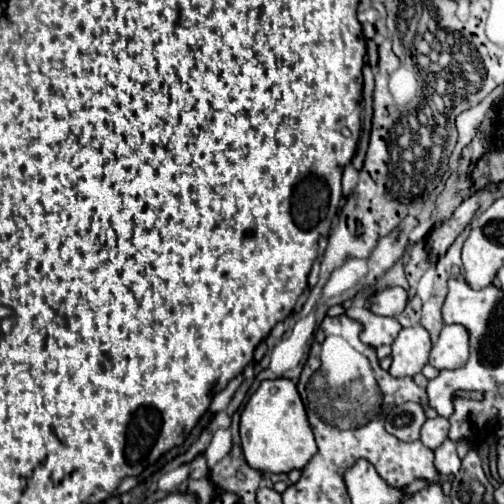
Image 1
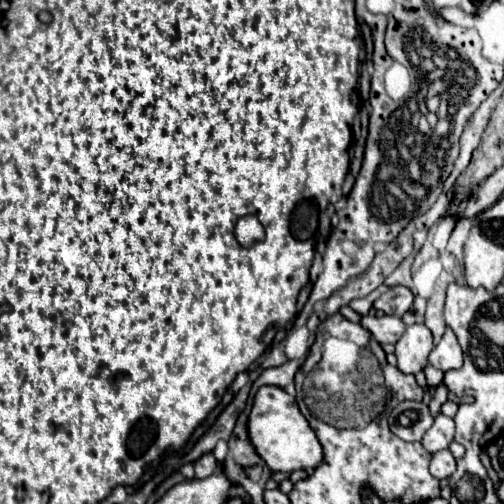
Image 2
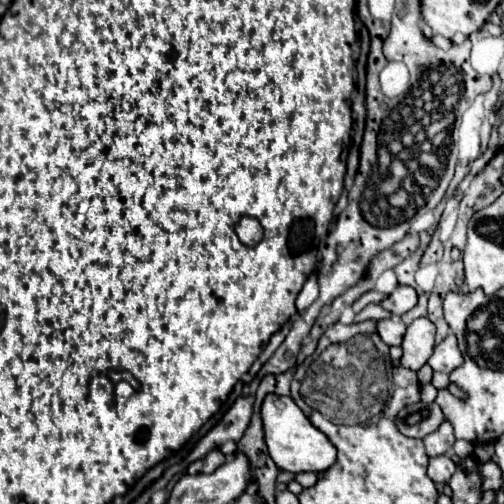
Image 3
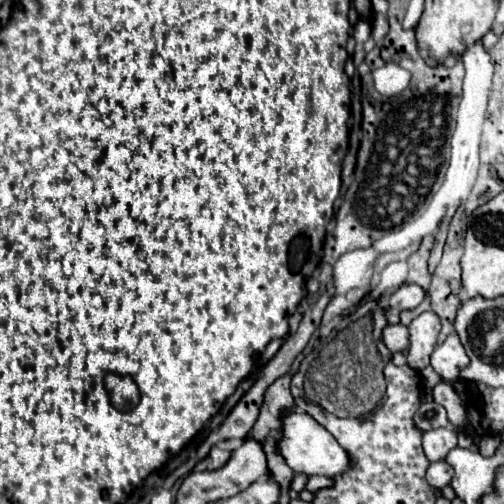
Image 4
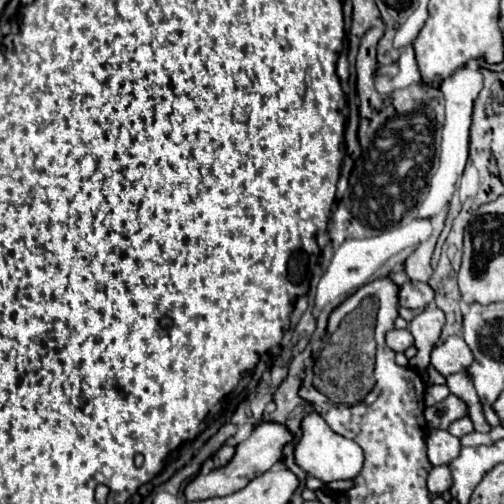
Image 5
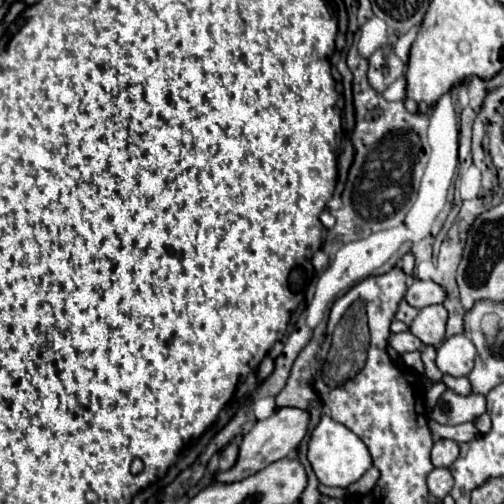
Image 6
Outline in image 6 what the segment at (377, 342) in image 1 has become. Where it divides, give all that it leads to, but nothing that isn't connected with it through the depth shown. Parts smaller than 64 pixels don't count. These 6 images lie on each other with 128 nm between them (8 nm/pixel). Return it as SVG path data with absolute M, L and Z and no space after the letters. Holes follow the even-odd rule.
M400 332L400 334L394 334L390 338L390 346L398 352L398 354L404 354L404 352L412 352L412 350L422 350L424 344L410 332Z

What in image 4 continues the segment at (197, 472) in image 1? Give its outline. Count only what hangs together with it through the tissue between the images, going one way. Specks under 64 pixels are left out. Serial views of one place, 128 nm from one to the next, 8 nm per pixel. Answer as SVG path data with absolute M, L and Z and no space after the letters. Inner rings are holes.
M214 446L214 448L210 450L208 458L206 458L206 462L208 462L208 470L218 470L218 468L222 468L222 466L228 462L228 458L230 458L230 452L220 450L218 446Z

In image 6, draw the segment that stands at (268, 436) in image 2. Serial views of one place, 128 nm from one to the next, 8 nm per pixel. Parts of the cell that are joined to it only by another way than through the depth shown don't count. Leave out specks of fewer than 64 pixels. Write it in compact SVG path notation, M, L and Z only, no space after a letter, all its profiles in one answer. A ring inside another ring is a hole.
M320 416L320 422L312 430L312 436L308 440L308 462L316 474L316 478L326 486L340 486L348 488L352 482L360 480L360 476L372 466L370 452L366 444L350 432L346 426L334 422L330 416Z

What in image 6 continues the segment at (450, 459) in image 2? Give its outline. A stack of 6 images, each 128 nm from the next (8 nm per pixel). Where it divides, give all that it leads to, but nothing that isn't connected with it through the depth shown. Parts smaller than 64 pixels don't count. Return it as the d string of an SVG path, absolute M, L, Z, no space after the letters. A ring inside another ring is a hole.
M434 468L428 474L428 490L438 500L442 500L450 492L452 484L454 484L454 478L452 478L452 474L450 474L448 468Z

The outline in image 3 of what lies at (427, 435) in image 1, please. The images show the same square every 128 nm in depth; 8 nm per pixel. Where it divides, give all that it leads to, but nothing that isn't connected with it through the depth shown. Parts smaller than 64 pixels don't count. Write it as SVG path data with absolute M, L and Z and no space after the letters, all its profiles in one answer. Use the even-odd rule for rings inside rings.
M444 420L444 424L440 424L440 428L432 434L428 434L424 438L424 446L426 446L426 454L428 456L440 456L440 454L448 454L452 450L454 444L454 432L452 432L452 424L448 424L448 420Z

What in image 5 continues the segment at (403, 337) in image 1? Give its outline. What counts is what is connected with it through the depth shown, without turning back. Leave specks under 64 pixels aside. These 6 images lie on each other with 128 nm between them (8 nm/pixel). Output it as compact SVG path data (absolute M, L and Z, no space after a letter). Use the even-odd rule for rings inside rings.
M430 304L424 312L420 312L412 322L410 322L410 332L414 336L414 346L418 354L410 358L410 368L414 372L426 372L430 364L430 352L436 346L440 332L444 326L444 312Z

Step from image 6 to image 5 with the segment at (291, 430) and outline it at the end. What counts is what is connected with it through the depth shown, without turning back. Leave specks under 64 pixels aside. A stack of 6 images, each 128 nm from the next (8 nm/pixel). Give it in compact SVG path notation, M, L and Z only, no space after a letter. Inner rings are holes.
M260 422L254 428L252 436L236 446L234 458L224 468L216 468L216 470L212 470L206 476L198 474L198 476L194 476L190 480L190 484L184 490L186 502L192 502L192 500L208 500L208 498L216 498L216 496L228 496L232 492L242 490L250 480L254 480L256 476L268 472L276 462L280 462L280 458L282 458L282 446L286 442L290 442L290 440L292 440L292 434L286 430L286 426L272 424L272 422Z

